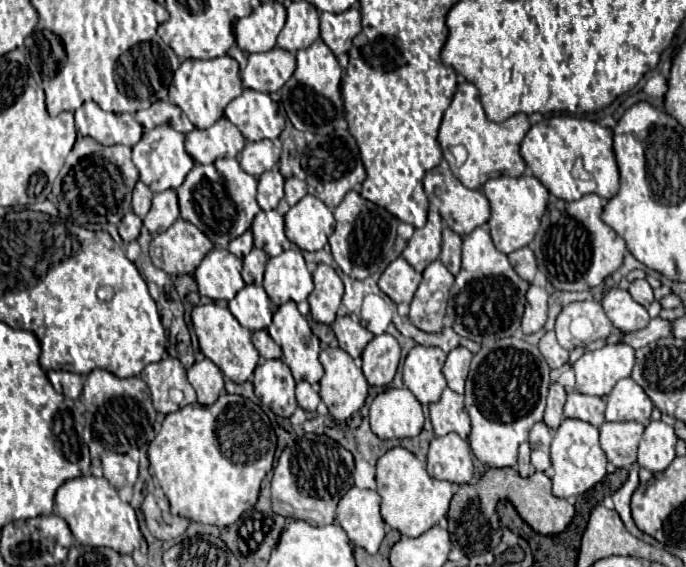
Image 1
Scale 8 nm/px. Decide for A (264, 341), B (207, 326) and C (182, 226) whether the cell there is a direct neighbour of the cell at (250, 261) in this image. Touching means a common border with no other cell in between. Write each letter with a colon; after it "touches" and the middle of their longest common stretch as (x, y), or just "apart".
A: apart
B: apart
C: apart

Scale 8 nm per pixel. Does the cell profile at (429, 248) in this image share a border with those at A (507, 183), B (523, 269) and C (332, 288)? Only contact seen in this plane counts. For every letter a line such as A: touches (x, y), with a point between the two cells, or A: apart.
A: apart
B: apart
C: apart

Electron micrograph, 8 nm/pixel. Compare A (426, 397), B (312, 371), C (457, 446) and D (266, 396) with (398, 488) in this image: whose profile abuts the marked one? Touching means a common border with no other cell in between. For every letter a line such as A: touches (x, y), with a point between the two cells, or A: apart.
A: apart
B: apart
C: touches (435, 477)
D: apart

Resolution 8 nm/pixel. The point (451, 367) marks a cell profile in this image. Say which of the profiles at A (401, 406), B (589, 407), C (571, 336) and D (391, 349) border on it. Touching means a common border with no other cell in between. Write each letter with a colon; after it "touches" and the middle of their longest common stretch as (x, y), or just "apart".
A: apart
B: apart
C: apart
D: apart

